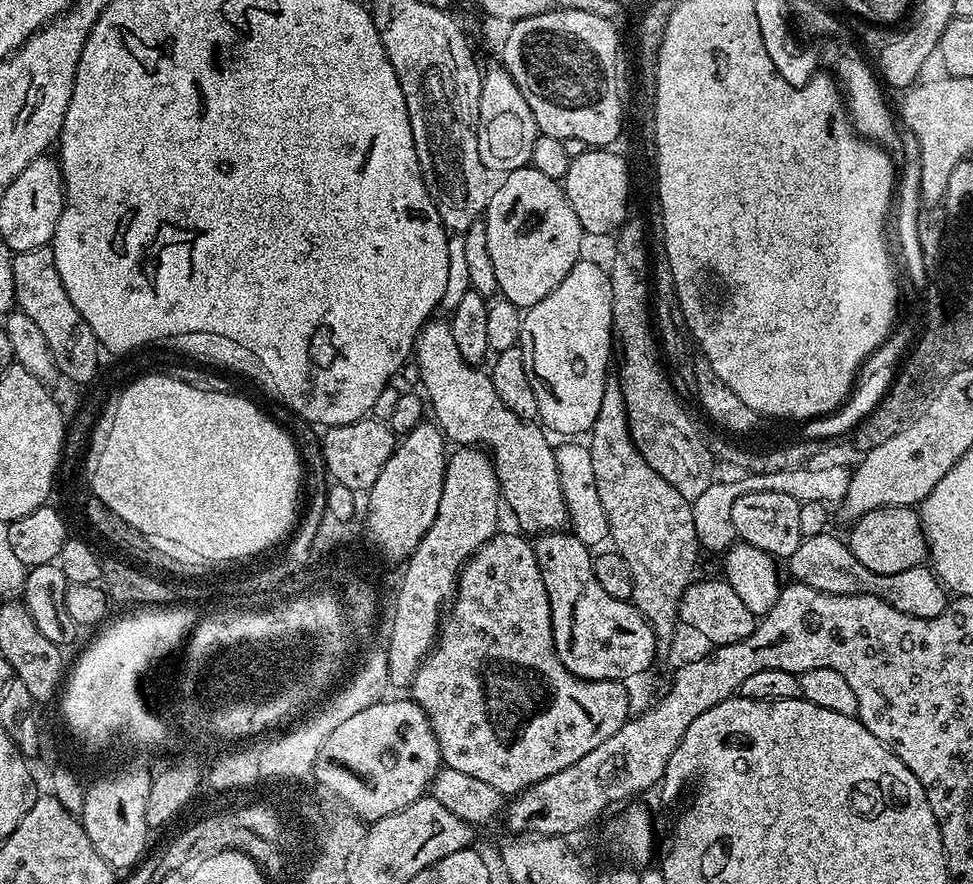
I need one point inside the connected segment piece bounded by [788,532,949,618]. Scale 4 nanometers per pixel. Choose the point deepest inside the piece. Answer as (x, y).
(824, 562)

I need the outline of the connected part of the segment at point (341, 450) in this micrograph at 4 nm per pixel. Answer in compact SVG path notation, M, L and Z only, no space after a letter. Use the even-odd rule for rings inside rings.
M365 418L327 429L323 433L322 443L327 475L335 483L350 486L352 492L364 494L371 490L374 482L378 482L378 474L382 474L382 466L386 466L392 457L398 440L385 421Z

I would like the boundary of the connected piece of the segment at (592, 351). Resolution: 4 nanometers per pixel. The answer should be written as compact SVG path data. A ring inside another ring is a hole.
M581 258L576 261L575 266L566 274L566 278L562 278L562 282L558 282L558 286L554 286L554 290L550 290L550 294L546 294L546 298L542 298L542 302L538 302L530 309L523 313L524 321L522 322L522 330L520 331L520 343L518 347L522 350L522 358L526 358L526 374L530 378L530 386L534 386L534 394L538 398L538 420L541 425L549 433L564 436L560 438L580 438L580 435L591 433L594 422L598 418L598 410L602 406L602 394L604 393L605 384L609 383L608 376L608 359L614 356L614 333L612 331L612 291L610 290L610 278L606 271L605 265L602 263L595 264L592 260Z

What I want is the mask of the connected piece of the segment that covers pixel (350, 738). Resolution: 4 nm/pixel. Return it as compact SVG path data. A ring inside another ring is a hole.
M385 698L353 714L326 738L319 761L345 777L349 804L365 822L386 818L421 799L442 767L432 722L411 698Z

